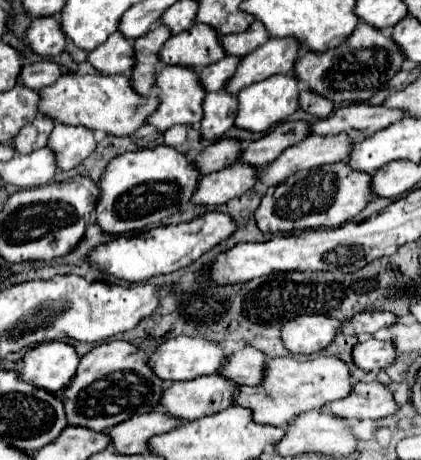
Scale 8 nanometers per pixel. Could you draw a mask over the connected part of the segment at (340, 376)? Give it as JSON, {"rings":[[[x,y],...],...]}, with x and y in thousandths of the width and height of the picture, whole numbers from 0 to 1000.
{"rings":[[[755,774],[741,783],[703,778],[646,778],[637,783],[637,809],[627,839],[575,839],[556,878],[594,883],[608,891],[608,917],[646,917],[646,926],[684,926],[703,904],[732,891],[760,891],[770,878],[822,865],[836,852],[841,826],[822,787],[793,774]]]}

